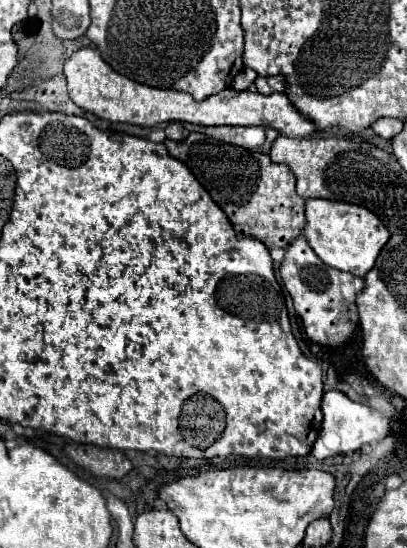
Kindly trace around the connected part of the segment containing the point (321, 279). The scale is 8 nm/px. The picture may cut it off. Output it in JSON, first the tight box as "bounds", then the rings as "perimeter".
{"bounds":[280,236,364,348],"perimeter":[[[304,236],[296,238],[288,246],[280,266],[280,276],[294,300],[294,310],[302,318],[304,330],[312,342],[320,346],[340,348],[352,340],[358,326],[356,296],[364,290],[364,278],[326,266],[308,246]]]}

